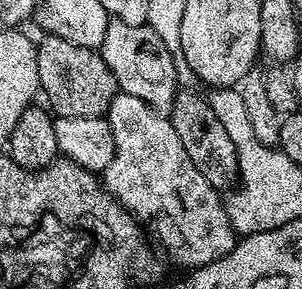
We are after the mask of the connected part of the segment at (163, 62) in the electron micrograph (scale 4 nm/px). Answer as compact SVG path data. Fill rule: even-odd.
M111 18L106 29L106 39L98 50L100 57L116 76L119 92L129 93L155 109L167 114L172 108L172 100L177 95L176 85L177 58L172 57L153 28L146 25L126 24Z

